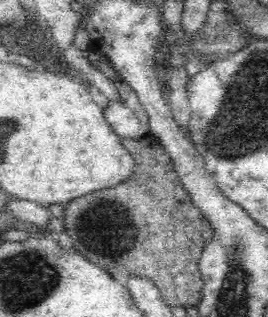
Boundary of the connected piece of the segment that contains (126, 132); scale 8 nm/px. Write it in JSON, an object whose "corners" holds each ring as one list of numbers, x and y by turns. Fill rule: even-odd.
{"corners":[[121,98,108,100,103,113,109,126,122,138,141,139,150,135,150,125,143,124]]}

